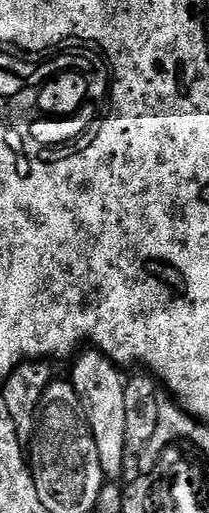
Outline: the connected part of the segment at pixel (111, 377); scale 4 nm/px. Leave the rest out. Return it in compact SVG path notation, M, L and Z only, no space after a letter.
M95 348L77 353L74 361L76 363L73 364L72 375L70 375L72 387L74 392L78 392L78 400L88 418L94 444L98 444L98 460L102 460L105 479L116 480L116 477L123 472L124 460L126 461L125 375L120 375L123 374L121 367Z

